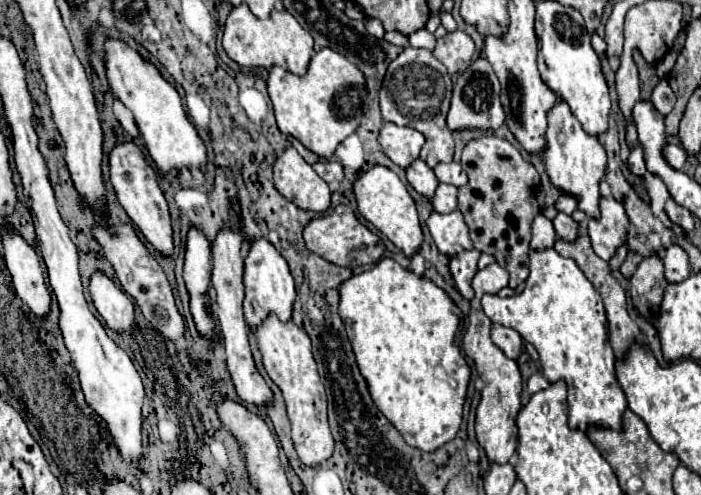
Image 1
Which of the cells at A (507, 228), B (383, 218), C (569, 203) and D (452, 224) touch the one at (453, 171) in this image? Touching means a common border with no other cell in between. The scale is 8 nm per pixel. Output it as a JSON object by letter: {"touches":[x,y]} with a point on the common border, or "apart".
{"A":{"touches":[466,174]},"B":"apart","C":"apart","D":"apart"}

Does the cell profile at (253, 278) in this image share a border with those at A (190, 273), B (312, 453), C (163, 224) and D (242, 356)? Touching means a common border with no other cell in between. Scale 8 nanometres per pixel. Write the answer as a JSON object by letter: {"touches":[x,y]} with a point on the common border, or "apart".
{"A":"apart","B":{"touches":[269,316]},"C":"apart","D":{"touches":[244,293]}}

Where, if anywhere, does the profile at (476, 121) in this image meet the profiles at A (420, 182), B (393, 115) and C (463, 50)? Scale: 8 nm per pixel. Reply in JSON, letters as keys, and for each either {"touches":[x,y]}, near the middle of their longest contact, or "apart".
{"A":"apart","B":{"touches":[449,106]},"C":{"touches":[466,68]}}

